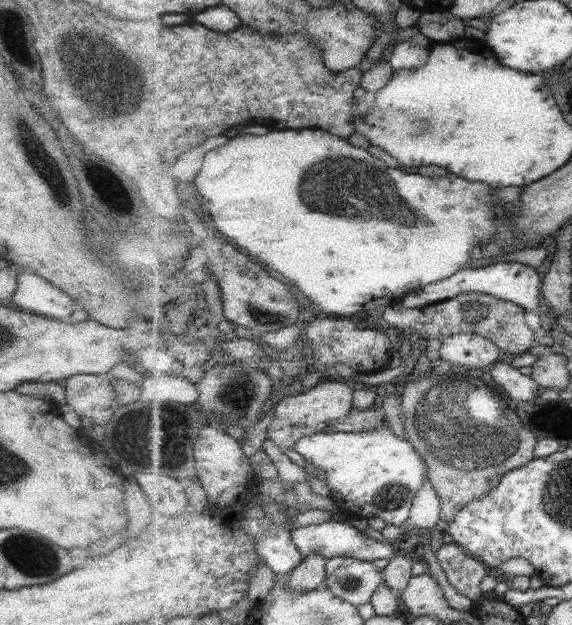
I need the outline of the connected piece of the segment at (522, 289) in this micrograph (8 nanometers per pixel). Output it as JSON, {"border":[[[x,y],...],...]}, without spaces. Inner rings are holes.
{"border":[[[496,262],[484,268],[467,267],[458,271],[450,278],[442,279],[437,283],[432,283],[430,286],[422,287],[410,293],[402,300],[400,305],[405,306],[407,309],[421,308],[459,297],[459,295],[466,291],[473,291],[475,293],[487,293],[497,296],[499,299],[517,303],[526,310],[535,313],[541,305],[539,296],[542,295],[543,280],[544,279],[541,279],[541,275],[537,273],[535,268],[519,262]]]}

